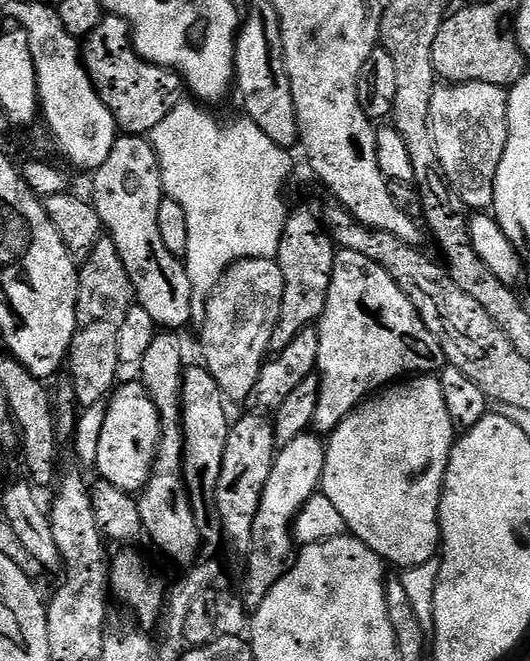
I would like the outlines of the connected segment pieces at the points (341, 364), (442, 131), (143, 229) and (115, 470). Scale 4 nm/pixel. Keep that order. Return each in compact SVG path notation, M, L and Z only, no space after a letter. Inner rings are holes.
M337 251L330 278L330 294L318 321L318 331L316 367L320 377L320 394L318 410L314 410L314 428L320 434L331 434L358 405L393 382L413 374L439 373L446 364L438 338L434 338L434 334L424 325L418 310L414 310L410 298L406 298L398 282L394 282L394 278L390 278L378 262L370 262L370 258L362 254Z
M482 82L441 83L430 102L432 137L445 178L470 210L488 210L494 198L494 178L508 141L508 93Z
M117 135L114 146L110 150L110 158L102 162L102 166L95 169L92 180L92 193L90 199L98 210L103 231L107 233L118 246L118 254L122 254L122 262L126 266L126 274L130 274L130 282L136 291L135 303L161 329L184 330L192 324L192 291L188 269L179 256L170 254L166 245L162 243L162 234L158 231L158 206L166 199L162 178L160 177L160 163L151 139L143 136Z
M139 382L133 384L121 383L113 391L106 404L106 422L102 426L102 438L98 441L98 458L94 468L98 470L99 479L106 480L118 486L118 490L129 494L139 494L146 486L146 482L152 473L152 467L156 461L156 451L160 441L160 419L158 410L150 398L150 394Z

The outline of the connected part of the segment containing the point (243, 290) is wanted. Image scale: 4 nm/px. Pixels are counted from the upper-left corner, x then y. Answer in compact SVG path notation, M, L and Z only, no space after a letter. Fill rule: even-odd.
M250 258L232 264L224 271L223 278L212 291L212 297L208 299L204 311L204 322L198 328L200 344L204 347L202 363L210 370L210 374L214 374L214 382L218 382L218 386L229 401L247 401L250 390L254 390L258 374L270 352L270 338L274 338L274 330L278 326L283 293L282 270L276 265L275 259L266 258Z

